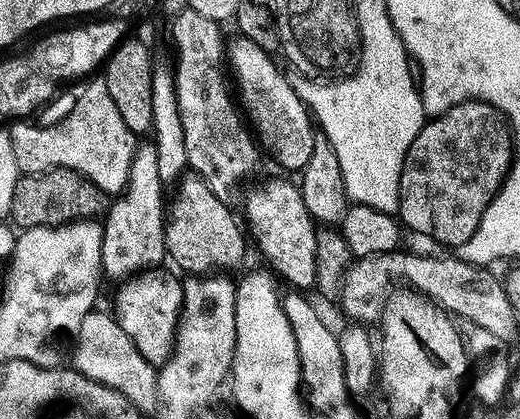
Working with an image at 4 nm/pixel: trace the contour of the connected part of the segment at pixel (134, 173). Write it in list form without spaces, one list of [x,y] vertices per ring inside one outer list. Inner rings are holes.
[[[148,141],[142,147],[136,149],[135,159],[132,161],[130,179],[128,185],[115,200],[117,201],[110,209],[108,219],[104,221],[103,237],[103,274],[122,283],[134,276],[139,276],[157,268],[163,260],[167,260],[167,224],[166,224],[166,201],[164,205],[164,184],[158,172],[158,151],[153,142]]]

